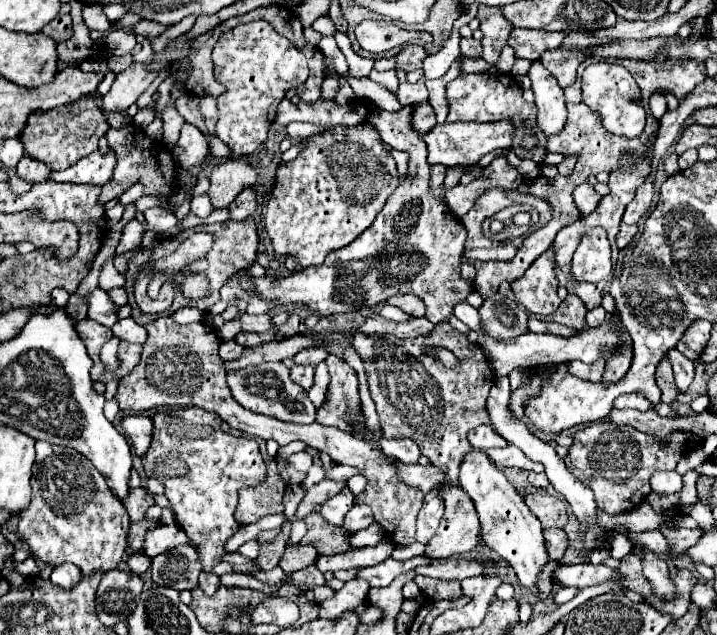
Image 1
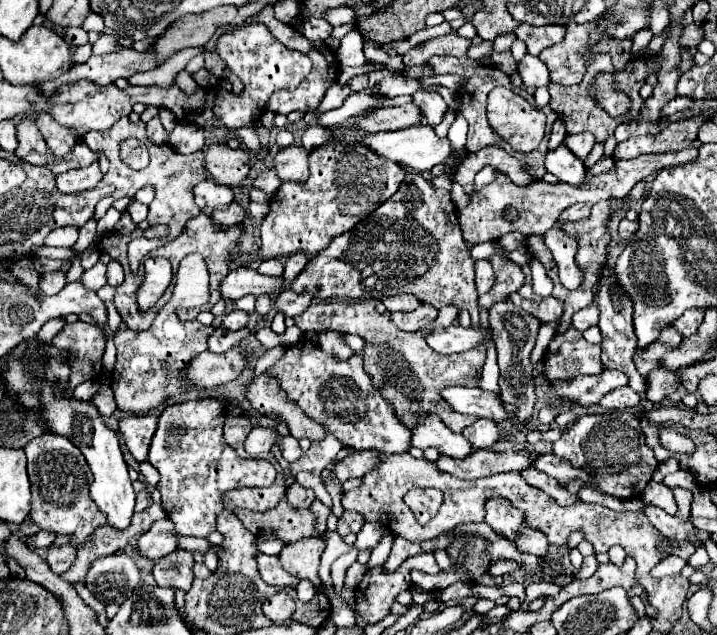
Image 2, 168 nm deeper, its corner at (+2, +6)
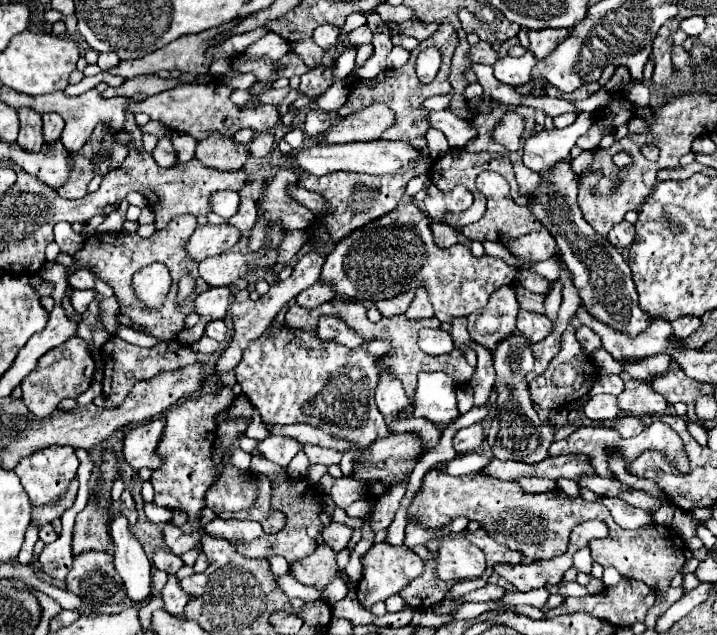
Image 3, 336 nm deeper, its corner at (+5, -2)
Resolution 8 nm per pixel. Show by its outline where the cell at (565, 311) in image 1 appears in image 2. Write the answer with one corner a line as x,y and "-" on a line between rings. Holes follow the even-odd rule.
511,294
511,302
517,304
517,306
521,306
525,312
533,314
543,324
553,322
553,320
559,320
561,314
563,314
563,302
559,302
553,296
543,298
541,302
531,302
531,300
525,300
519,294

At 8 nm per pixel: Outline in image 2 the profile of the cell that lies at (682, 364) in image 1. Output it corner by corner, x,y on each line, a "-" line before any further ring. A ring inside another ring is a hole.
661,368
649,372
645,382
647,382
645,398
651,400
653,404
661,402
663,398
669,398
679,388
679,376
675,376
675,372
663,372

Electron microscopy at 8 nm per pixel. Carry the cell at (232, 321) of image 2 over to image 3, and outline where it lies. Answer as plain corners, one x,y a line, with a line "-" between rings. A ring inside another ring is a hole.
212,320
212,322
206,324
206,334
210,338
218,340
218,342
224,342
226,340
226,332
228,332
228,328
226,328
226,324
222,320

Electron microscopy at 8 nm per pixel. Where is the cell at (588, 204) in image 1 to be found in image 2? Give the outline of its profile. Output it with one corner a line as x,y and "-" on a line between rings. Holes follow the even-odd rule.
559,144
555,150
547,150
545,168
567,184
579,184
585,176
583,160
579,160
565,144

